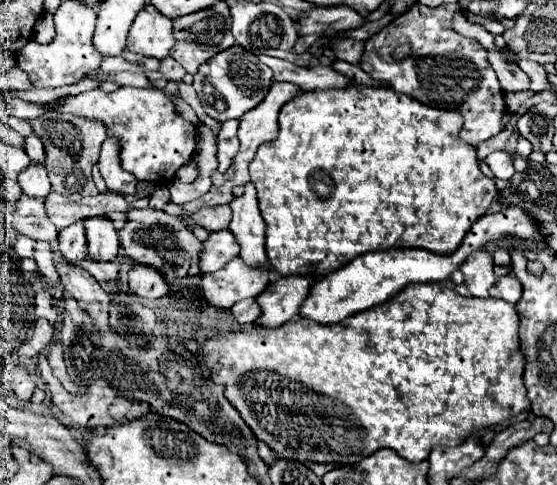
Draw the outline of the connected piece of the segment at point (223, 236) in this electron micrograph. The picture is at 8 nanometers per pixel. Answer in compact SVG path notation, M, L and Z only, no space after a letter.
M230 230L212 232L208 236L208 240L202 244L198 268L202 274L216 272L216 270L224 268L232 258L236 258L238 252L240 252L240 246L236 244L236 238L232 236Z

